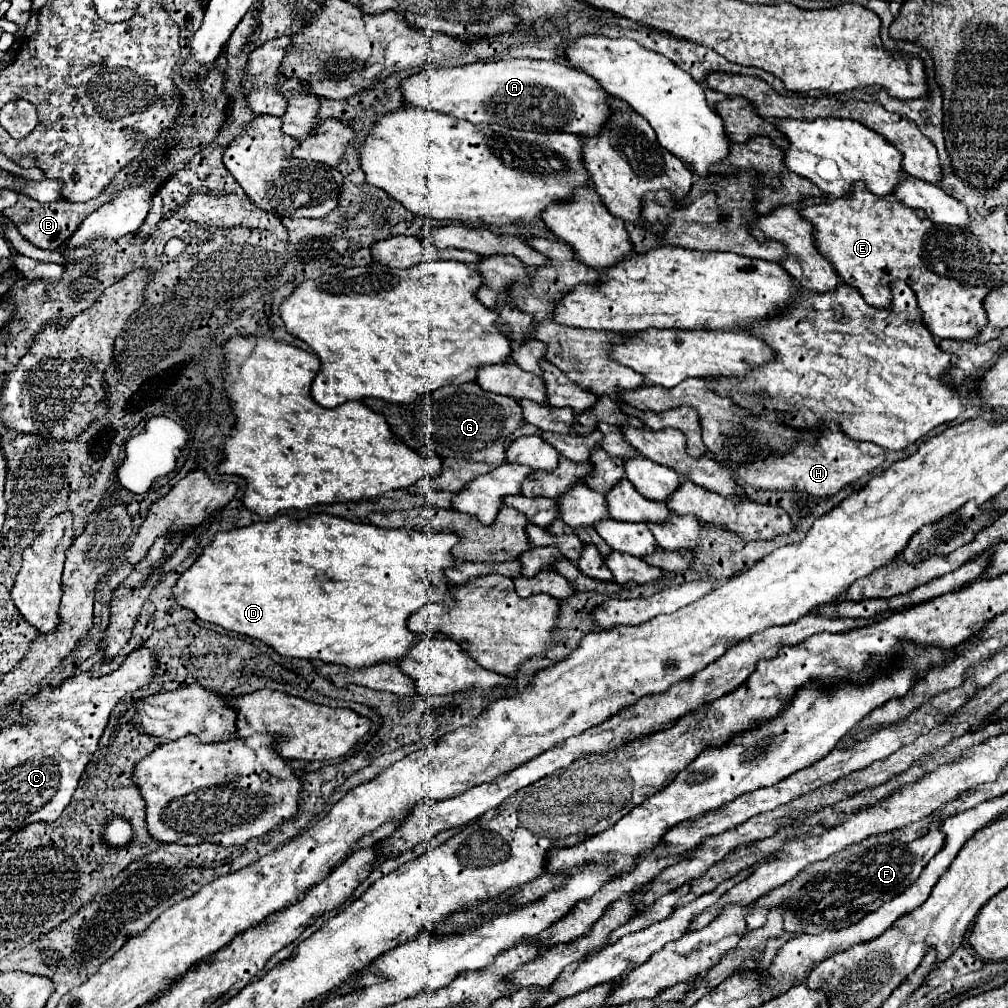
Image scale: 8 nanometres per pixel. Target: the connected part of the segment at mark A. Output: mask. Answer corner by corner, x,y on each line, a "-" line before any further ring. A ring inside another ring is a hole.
503,59
491,63
471,63
463,67
439,67
439,69
423,69
401,83
401,91
407,103
415,107
423,107
427,111
439,111
445,115
453,115
457,119
467,119
471,123
499,123
505,127
539,131
539,133
555,133
567,131
577,133
581,137
597,137
599,129
611,119
613,111
607,103
609,93
593,81
585,71
573,69
569,65
561,65
557,61
535,61
535,59

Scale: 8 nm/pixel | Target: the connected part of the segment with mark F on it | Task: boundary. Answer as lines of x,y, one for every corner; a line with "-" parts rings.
933,823
927,835
911,843
895,841
889,845
877,845
837,863
833,869
817,875
785,901
785,929
789,933
823,933
857,923
861,917
879,909
885,901
909,887
941,845
943,835
939,831
939,823

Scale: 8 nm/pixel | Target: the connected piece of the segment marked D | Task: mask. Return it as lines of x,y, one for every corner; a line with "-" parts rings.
317,513
317,515
311,515
301,521
291,521
291,519
287,519
287,515
277,515
275,519
265,521
265,523
255,523
255,525
233,529
227,533
217,533
213,543
203,549
201,557
179,577
177,585
173,587
173,595
179,605
191,609
201,621
209,621
209,623
219,625
227,631
235,631
235,633
243,633
253,639
261,639
267,645
271,645
279,655
285,655
285,657
287,655
289,657
303,657
309,661
321,659
323,663
337,663
337,665
345,665
349,669
361,669
361,667
369,667
369,665
377,665
377,663
385,663
385,661
395,663
401,657
405,657
405,653
409,653
413,643
423,639
419,633
413,633
407,629
407,619
417,609
421,609
429,601
443,603
447,609
455,607
455,599
451,597
453,587
449,585
449,581
445,577
445,569
457,567
457,563
459,563
451,553
451,549
453,549
453,545
457,545
457,541
459,541
459,537
453,533
427,533
427,531
415,531
415,529
383,529
383,527
377,527
371,523
355,523
355,521
333,517
327,513

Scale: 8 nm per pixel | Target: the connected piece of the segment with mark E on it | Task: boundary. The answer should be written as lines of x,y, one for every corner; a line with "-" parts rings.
853,185
851,193
839,199
803,199
799,203
799,213
813,223
817,235
815,243
821,249
821,253
833,263
843,283
857,289
867,305
877,309
889,307
889,285
893,279
903,279
915,291
919,307
923,311
923,323
935,337
971,341
989,323
983,301
991,293
991,289
1003,283
1003,273
999,265
991,261
991,247
979,241
971,231
953,229
951,225
937,225
929,221
925,213
921,213
921,209
901,205
897,199
877,197
875,193
869,193
865,185

